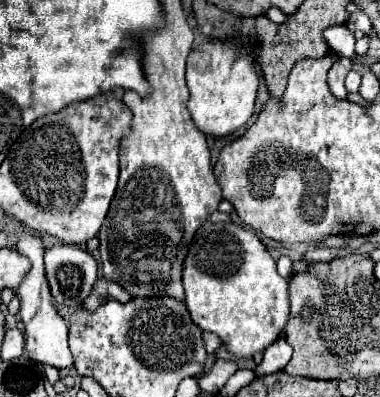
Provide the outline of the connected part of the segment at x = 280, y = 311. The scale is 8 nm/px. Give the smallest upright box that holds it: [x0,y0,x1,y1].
[183,222,289,360]

